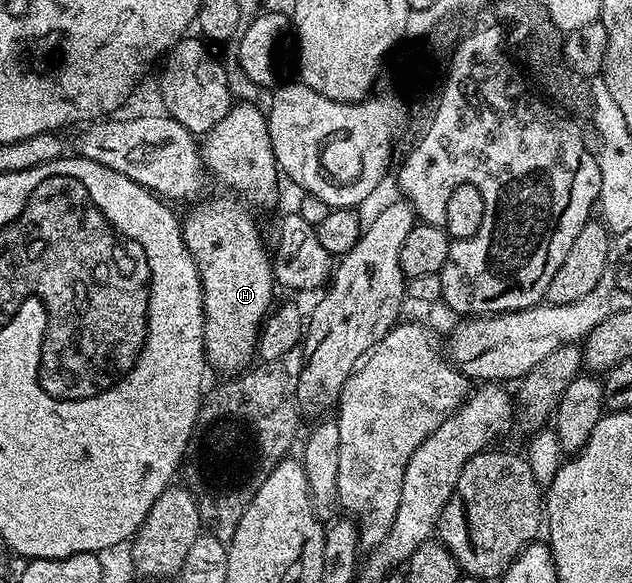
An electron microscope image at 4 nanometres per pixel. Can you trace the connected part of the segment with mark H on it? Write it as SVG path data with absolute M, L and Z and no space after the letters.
M235 102L230 111L211 131L206 132L200 143L202 162L209 174L218 183L223 183L230 191L238 195L218 195L207 203L198 201L181 220L182 240L196 261L196 269L202 282L202 301L204 311L204 345L206 361L218 371L242 373L251 366L258 346L258 332L272 311L270 302L276 292L272 255L266 252L266 243L262 240L262 231L250 213L250 207L262 207L270 203L277 193L277 181L280 168L276 153L272 149L272 137L266 124L266 115L253 102Z

